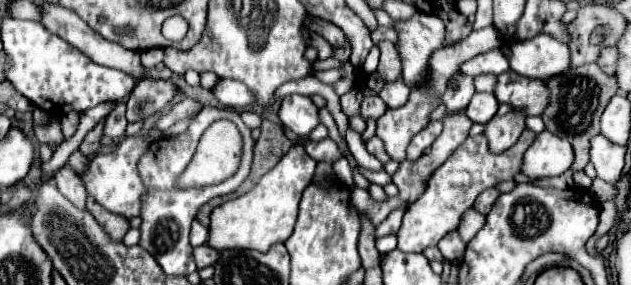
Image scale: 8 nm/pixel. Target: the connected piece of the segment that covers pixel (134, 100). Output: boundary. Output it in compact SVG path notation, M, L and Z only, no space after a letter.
M162 77L142 79L128 97L126 119L130 123L144 121L146 117L162 111L172 103L172 99L176 97L176 91L178 87L170 79L162 79Z

